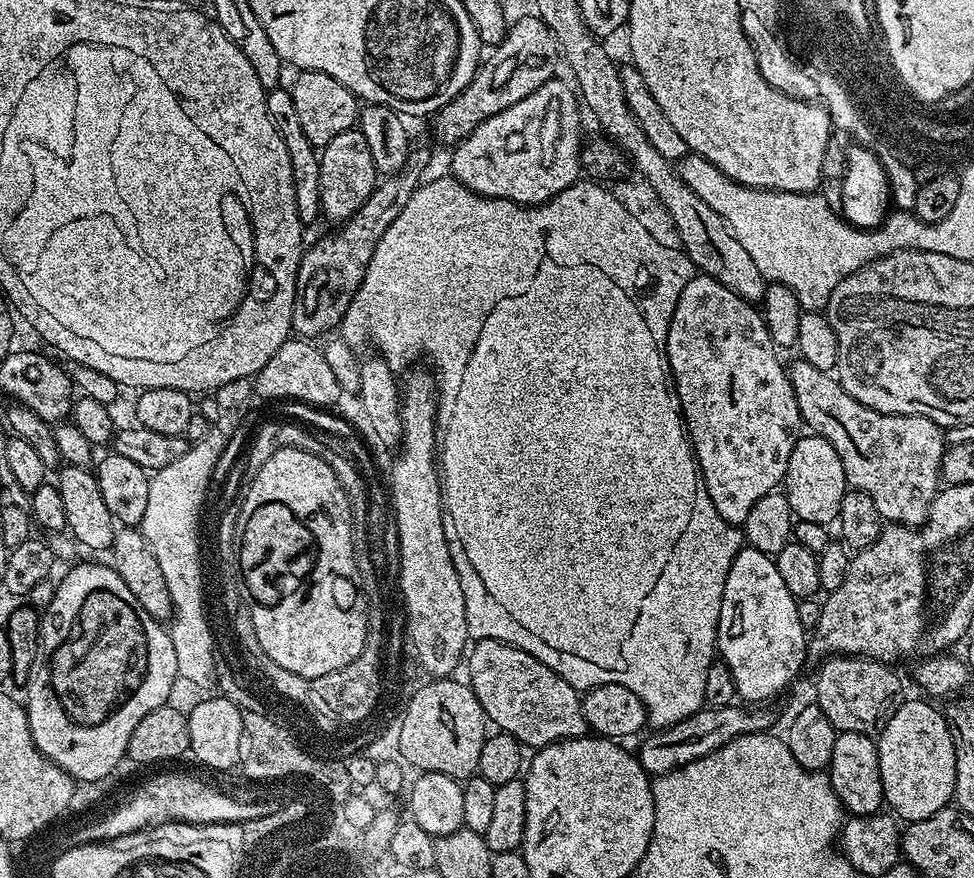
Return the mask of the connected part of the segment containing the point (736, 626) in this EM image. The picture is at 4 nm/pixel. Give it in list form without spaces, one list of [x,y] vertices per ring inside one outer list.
[[[751,546],[741,547],[728,571],[722,594],[720,621],[716,627],[718,656],[736,683],[736,695],[741,701],[772,700],[792,684],[792,679],[804,664],[804,636],[806,629],[798,618],[797,597],[786,590],[782,574],[778,574],[775,559]]]

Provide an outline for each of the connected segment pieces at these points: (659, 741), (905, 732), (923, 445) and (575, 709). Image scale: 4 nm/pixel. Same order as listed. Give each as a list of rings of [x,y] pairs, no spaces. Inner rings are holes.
[[[705,706],[700,711],[690,714],[685,720],[679,720],[676,724],[670,724],[656,730],[660,732],[650,733],[651,731],[649,731],[643,737],[645,740],[641,742],[640,752],[638,751],[640,765],[649,777],[659,778],[665,776],[667,772],[673,772],[675,768],[684,768],[690,762],[726,746],[726,742],[730,742],[734,738],[760,734],[767,729],[764,728],[768,724],[766,713],[751,712],[748,709],[751,707],[748,706],[736,707],[709,708]]]
[[[924,700],[903,701],[878,734],[876,749],[883,803],[889,804],[901,821],[930,818],[930,814],[949,807],[956,790],[956,751],[943,711]]]
[[[796,358],[792,368],[790,364],[787,374],[796,395],[801,421],[809,424],[815,435],[826,438],[826,442],[838,450],[849,485],[855,491],[870,494],[874,506],[878,506],[878,514],[885,521],[901,526],[923,525],[929,519],[928,507],[936,496],[936,487],[942,484],[940,463],[944,458],[946,439],[940,425],[921,416],[891,416],[867,408],[846,391],[835,375],[818,370],[802,358]]]
[[[500,639],[477,640],[466,656],[466,678],[473,694],[478,698],[485,717],[497,725],[499,731],[508,732],[521,745],[539,750],[558,740],[571,740],[589,731],[584,717],[582,696],[561,676],[538,662],[530,654],[504,643]]]

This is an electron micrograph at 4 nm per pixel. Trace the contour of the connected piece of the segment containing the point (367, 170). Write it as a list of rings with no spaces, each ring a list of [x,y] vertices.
[[[359,130],[338,134],[338,138],[334,138],[330,143],[323,145],[319,158],[320,211],[325,217],[328,215],[336,223],[336,226],[340,226],[363,208],[366,198],[370,198],[370,194],[375,190],[378,183],[378,169],[370,154],[370,146],[366,146],[366,138]]]

